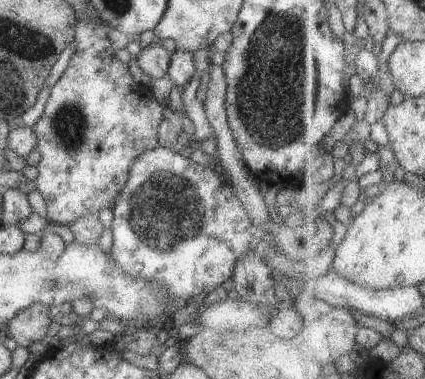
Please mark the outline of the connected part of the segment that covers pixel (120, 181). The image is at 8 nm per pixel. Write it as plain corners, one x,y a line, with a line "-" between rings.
75,16
72,57
62,76
52,86
40,118
31,127
37,139
35,148
40,153
34,186
46,206
49,224
70,226
80,216
97,214
98,210
109,207
128,178
132,160
158,146
157,129
163,118
163,108
146,86
132,80
127,64
115,58
115,48
107,36
95,34
99,25
104,25
100,18
76,20

